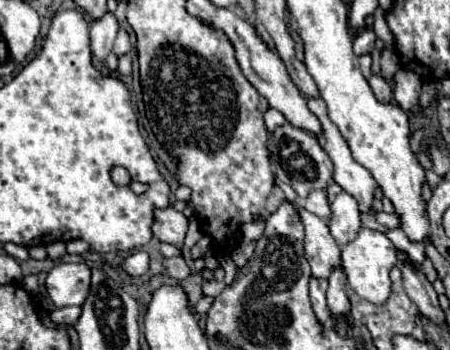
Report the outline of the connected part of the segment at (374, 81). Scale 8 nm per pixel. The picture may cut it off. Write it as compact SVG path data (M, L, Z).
M372 75L368 79L368 85L380 103L392 103L392 87L380 75Z

